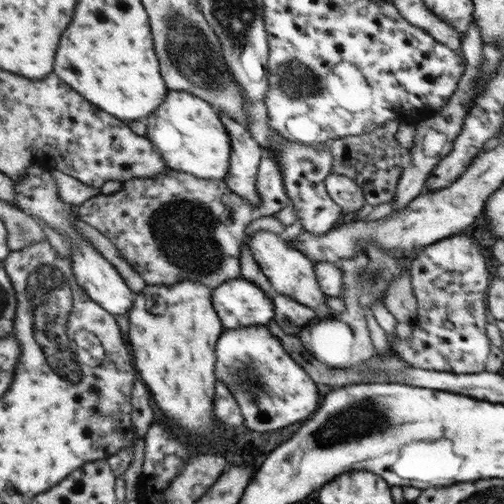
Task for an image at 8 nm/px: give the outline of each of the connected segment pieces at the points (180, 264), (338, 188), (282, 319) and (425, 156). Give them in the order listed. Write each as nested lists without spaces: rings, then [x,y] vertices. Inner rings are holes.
[[[170,170],[166,174],[156,175],[154,179],[132,177],[128,182],[122,183],[122,190],[112,195],[98,194],[78,206],[77,215],[80,221],[87,222],[91,227],[99,230],[114,246],[117,251],[125,257],[125,261],[143,278],[148,285],[174,286],[183,280],[193,280],[205,284],[211,289],[219,287],[230,279],[238,280],[242,276],[242,268],[239,261],[241,246],[247,241],[246,228],[248,223],[254,222],[256,211],[254,205],[240,197],[240,194],[232,192],[224,181],[206,180],[186,172]]]
[[[331,173],[326,178],[326,187],[331,199],[340,205],[347,218],[366,204],[367,199],[364,197],[363,188],[347,176]]]
[[[275,294],[273,296],[274,313],[272,320],[286,334],[294,335],[306,327],[312,320],[318,318],[315,310],[307,305],[300,304],[299,301],[292,300],[290,296]]]
[[[472,22],[466,36],[462,38],[463,57],[467,68],[464,71],[463,78],[459,80],[459,87],[456,89],[454,97],[451,98],[442,108],[442,110],[420,120],[416,124],[416,136],[413,147],[407,152],[408,163],[404,167],[402,178],[399,179],[398,192],[395,194],[395,207],[392,213],[403,211],[408,204],[423,193],[425,182],[431,172],[436,168],[436,165],[452,152],[455,138],[460,134],[463,128],[463,122],[466,115],[466,110],[472,101],[473,88],[479,77],[481,64],[484,62],[482,55],[483,40],[480,27]]]

